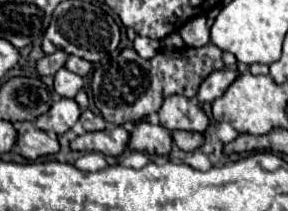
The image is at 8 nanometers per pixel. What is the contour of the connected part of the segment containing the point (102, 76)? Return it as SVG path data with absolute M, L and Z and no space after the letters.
M213 43L199 47L199 49L181 49L181 51L161 51L153 59L141 59L135 49L123 49L115 63L107 69L97 67L93 73L91 89L95 107L101 111L103 119L113 125L123 125L127 121L139 121L161 107L161 97L167 87L167 95L185 95L195 97L201 81L217 71L223 69L221 49Z

